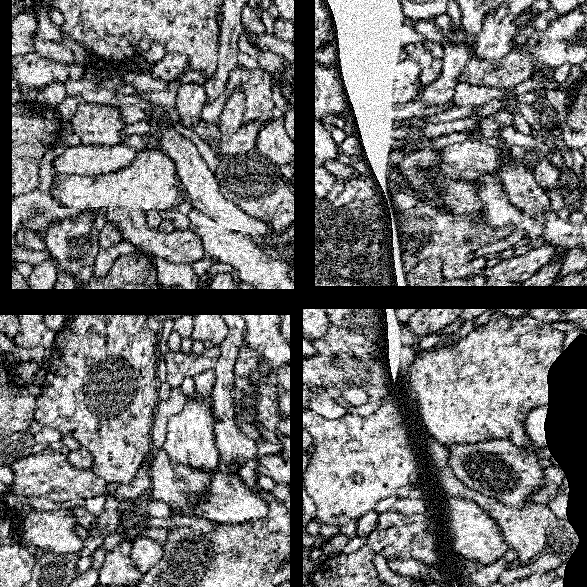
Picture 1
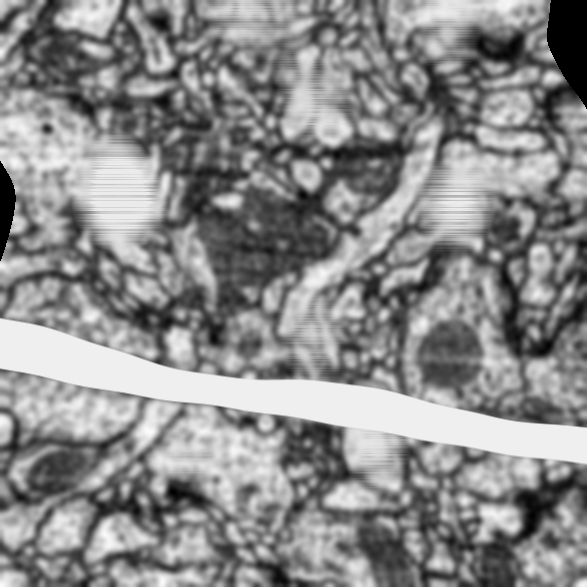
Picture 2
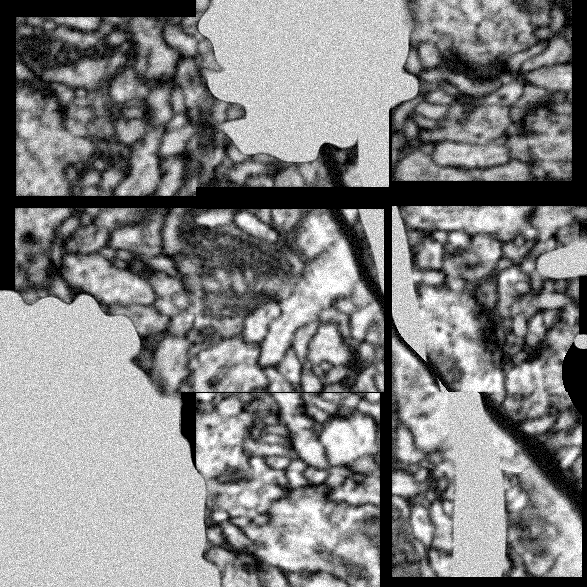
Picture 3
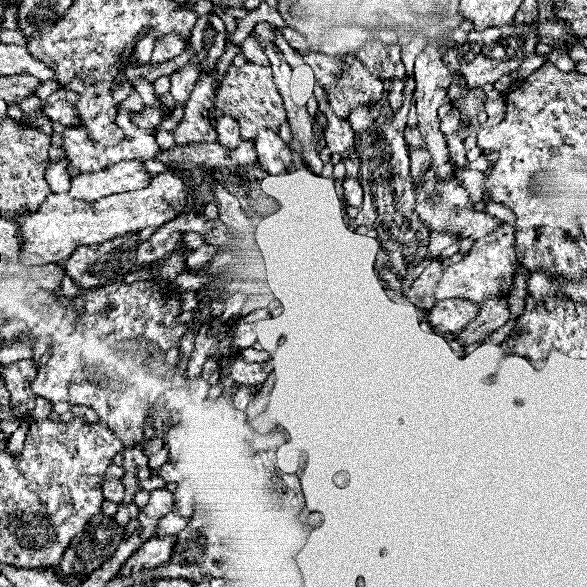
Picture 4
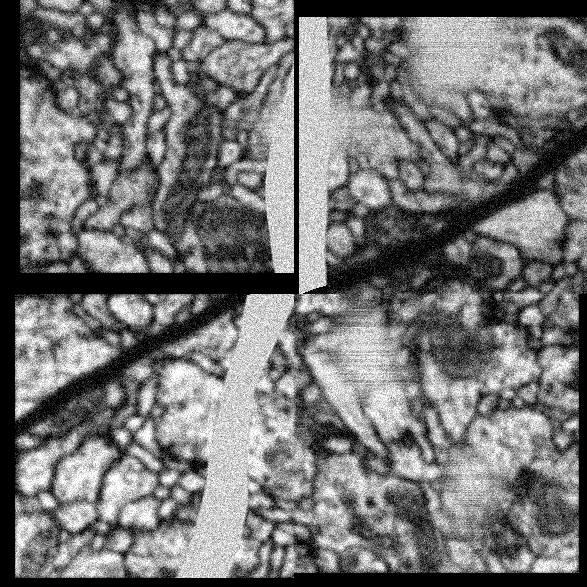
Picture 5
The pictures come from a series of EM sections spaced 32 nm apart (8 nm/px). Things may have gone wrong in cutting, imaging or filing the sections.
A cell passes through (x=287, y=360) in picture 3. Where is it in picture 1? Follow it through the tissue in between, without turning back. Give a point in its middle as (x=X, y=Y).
(x=246, y=362)

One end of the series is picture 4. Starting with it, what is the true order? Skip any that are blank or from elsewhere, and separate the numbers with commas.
4, 5, 3, 2, 1

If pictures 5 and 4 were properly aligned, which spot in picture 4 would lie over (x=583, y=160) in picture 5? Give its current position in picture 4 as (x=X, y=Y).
(x=15, y=164)

